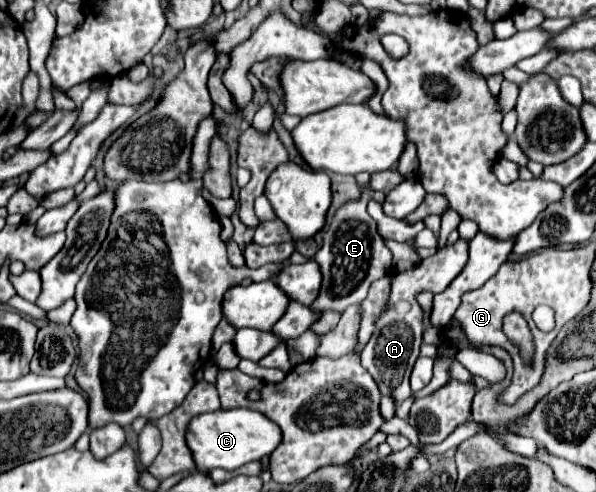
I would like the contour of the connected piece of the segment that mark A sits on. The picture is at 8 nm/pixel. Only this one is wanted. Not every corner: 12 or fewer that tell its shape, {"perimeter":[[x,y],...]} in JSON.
{"perimeter":[[468,241],[390,275],[362,367],[400,407],[422,345],[422,291],[442,293]]}

